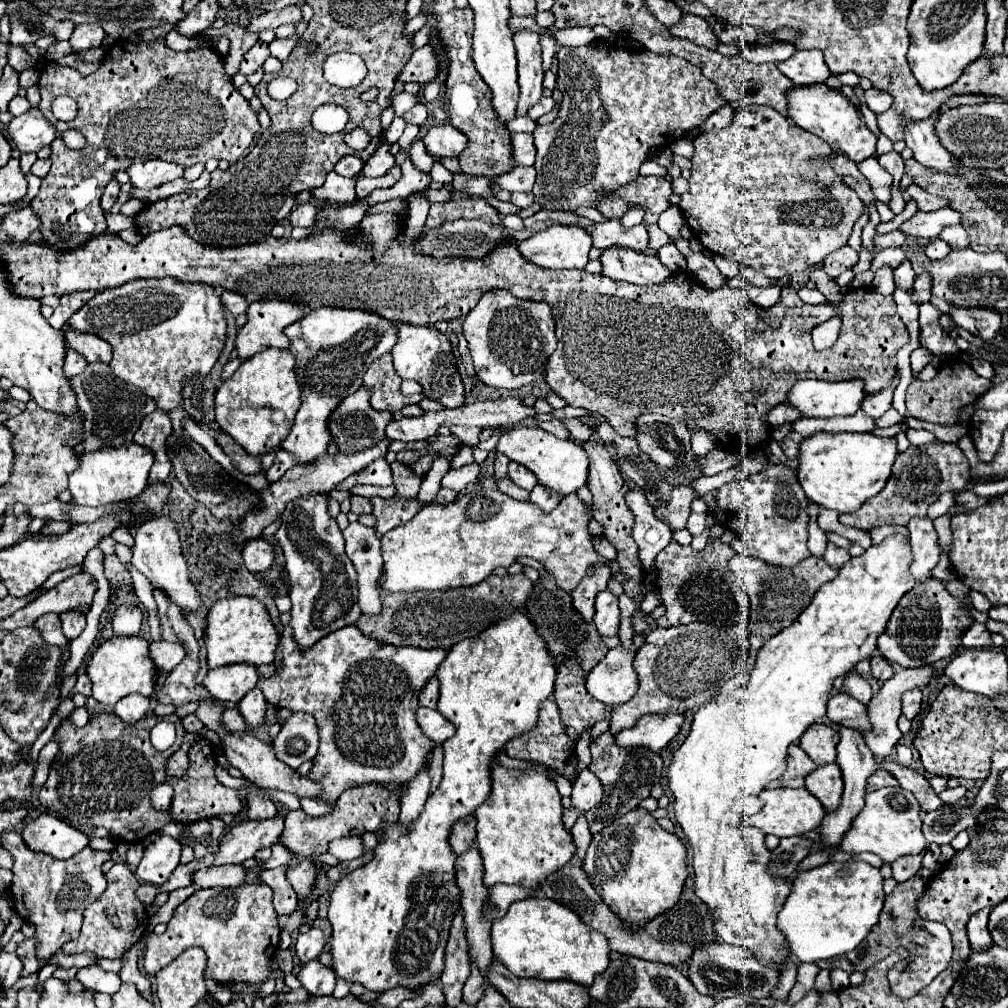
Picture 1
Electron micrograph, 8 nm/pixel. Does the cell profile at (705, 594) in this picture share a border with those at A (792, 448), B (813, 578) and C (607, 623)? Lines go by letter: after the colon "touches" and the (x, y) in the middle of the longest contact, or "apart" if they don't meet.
A: apart
B: touches (735, 574)
C: apart

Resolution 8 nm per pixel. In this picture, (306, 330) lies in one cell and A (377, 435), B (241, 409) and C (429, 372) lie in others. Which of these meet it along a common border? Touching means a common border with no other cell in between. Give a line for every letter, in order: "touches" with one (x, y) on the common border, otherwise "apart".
A: touches (335, 407)
B: touches (300, 397)
C: touches (397, 336)

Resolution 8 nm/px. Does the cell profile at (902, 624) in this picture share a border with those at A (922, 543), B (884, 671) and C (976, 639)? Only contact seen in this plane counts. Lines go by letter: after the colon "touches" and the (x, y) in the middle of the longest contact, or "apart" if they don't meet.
A: touches (925, 579)
B: touches (885, 659)
C: touches (963, 635)

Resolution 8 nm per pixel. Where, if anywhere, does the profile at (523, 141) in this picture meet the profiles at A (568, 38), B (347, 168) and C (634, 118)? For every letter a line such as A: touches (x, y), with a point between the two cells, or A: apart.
A: apart
B: apart
C: touches (535, 148)

